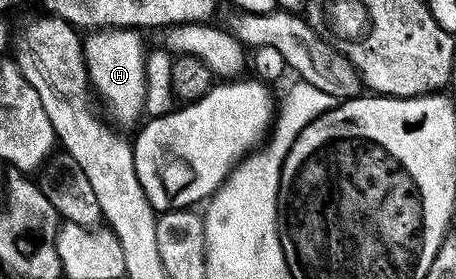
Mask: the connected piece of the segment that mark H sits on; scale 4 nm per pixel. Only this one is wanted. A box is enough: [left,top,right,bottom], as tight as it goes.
[83,29,147,128]

